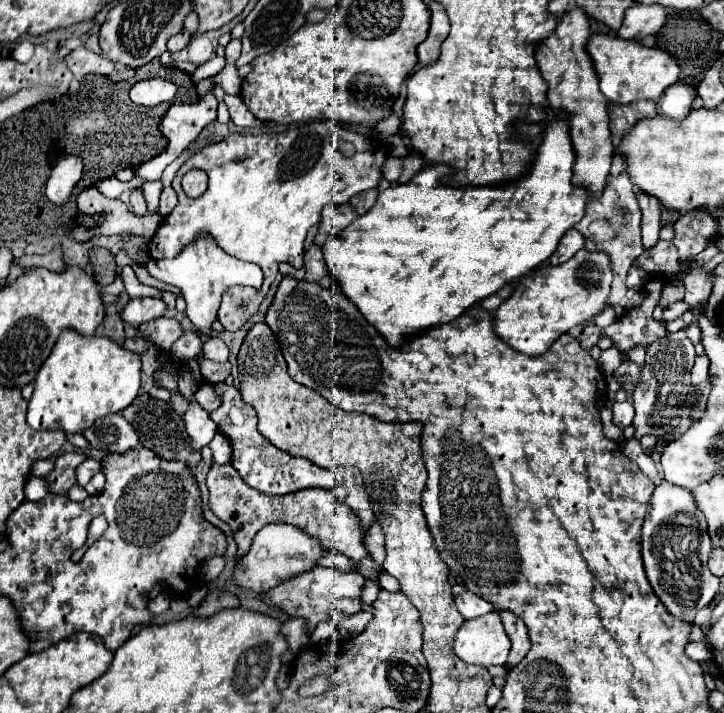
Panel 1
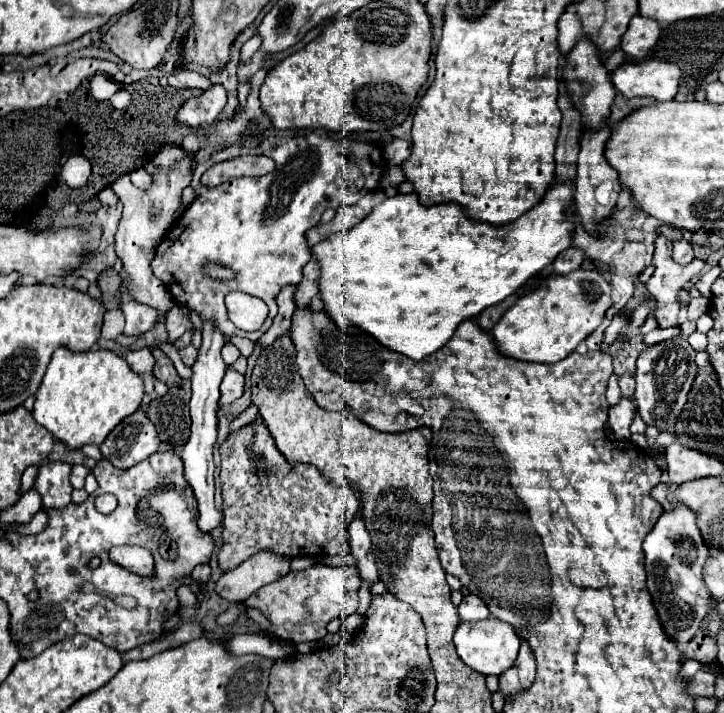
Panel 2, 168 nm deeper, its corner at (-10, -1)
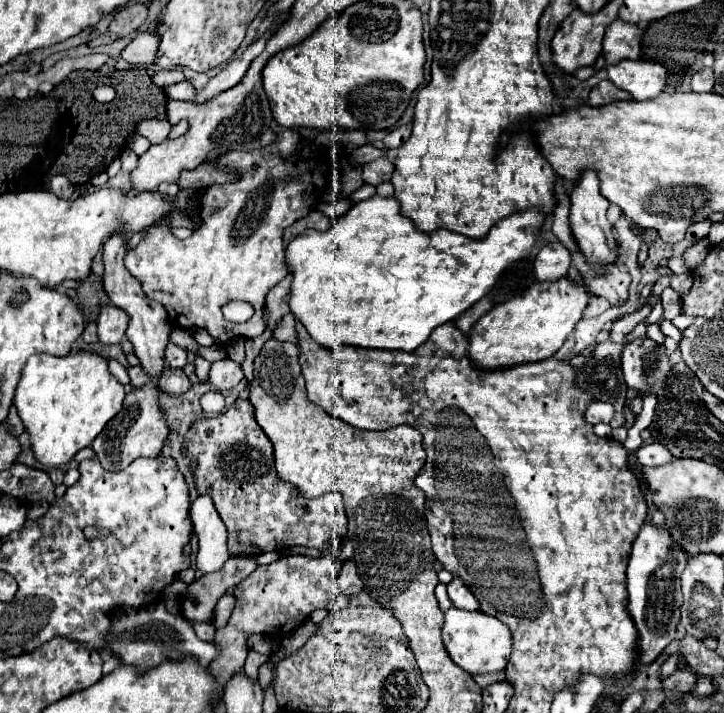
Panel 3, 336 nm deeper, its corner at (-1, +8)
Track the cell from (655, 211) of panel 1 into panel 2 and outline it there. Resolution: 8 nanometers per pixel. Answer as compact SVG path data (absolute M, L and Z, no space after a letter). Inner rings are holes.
M656 234L652 262L656 270L652 278L646 282L646 288L656 300L656 310L652 312L652 316L658 320L660 328L668 328L668 326L674 326L676 316L678 316L678 306L676 306L678 290L686 282L690 282L690 278L694 278L703 269L706 262L694 259L687 266L678 266L672 260L672 242L666 240L662 234Z

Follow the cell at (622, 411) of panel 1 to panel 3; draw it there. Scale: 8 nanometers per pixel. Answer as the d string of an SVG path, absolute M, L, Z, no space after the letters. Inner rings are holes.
M593 401L585 413L583 413L585 421L591 423L591 425L597 425L597 423L609 423L613 419L613 407L609 403L601 403L601 401Z

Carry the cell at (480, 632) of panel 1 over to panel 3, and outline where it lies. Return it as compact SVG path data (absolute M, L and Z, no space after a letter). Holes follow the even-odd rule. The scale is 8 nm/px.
M451 607L445 613L443 643L453 663L459 665L469 675L503 671L511 655L511 631L507 629L507 625L503 625L499 619L485 615L481 611L463 611L463 609Z

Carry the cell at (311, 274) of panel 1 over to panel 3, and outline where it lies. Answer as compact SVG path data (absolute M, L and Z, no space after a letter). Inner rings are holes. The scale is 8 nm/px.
M281 281L279 285L275 285L269 293L267 293L267 297L265 297L265 307L267 307L267 311L269 311L269 315L267 315L267 329L275 329L277 327L277 323L283 319L283 315L285 313L289 313L289 309L287 309L287 293L289 293L289 283L291 281Z

